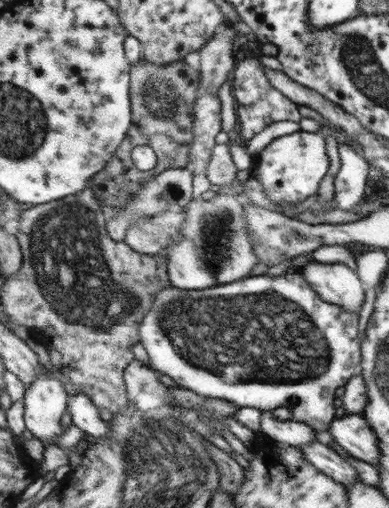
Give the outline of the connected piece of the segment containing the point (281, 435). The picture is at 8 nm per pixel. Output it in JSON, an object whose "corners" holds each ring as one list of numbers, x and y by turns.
{"corners":[[261,410,259,420,261,432,278,443,297,447,316,441,316,431,311,426,293,420,277,420,272,410]]}

